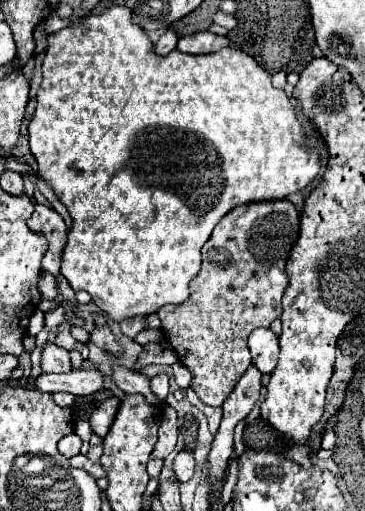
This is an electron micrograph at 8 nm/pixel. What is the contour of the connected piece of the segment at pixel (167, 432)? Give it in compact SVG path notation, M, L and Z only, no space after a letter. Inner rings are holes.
M167 407L163 411L163 421L159 425L159 439L155 443L155 449L151 457L155 459L165 459L177 445L179 437L179 427L177 427L177 411L173 407Z

